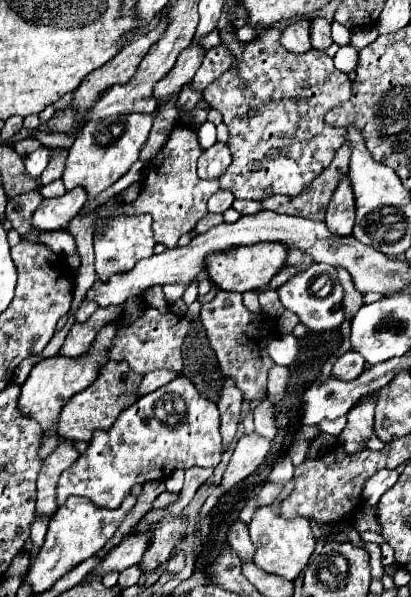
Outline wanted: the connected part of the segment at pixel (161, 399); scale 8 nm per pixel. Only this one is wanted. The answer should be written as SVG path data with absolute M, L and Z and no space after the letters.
M179 376L125 408L111 430L93 432L87 450L59 478L57 504L61 506L69 496L85 496L101 508L117 508L135 484L163 480L173 470L191 466L215 468L219 462L219 410L211 400L201 398L185 376Z

